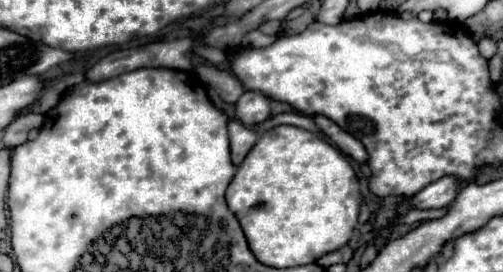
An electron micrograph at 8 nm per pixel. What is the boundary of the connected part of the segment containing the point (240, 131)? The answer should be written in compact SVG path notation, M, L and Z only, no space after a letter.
M231 119L229 121L229 139L231 139L231 159L233 159L233 165L237 167L245 159L249 149L255 145L257 133L245 127L239 119Z

